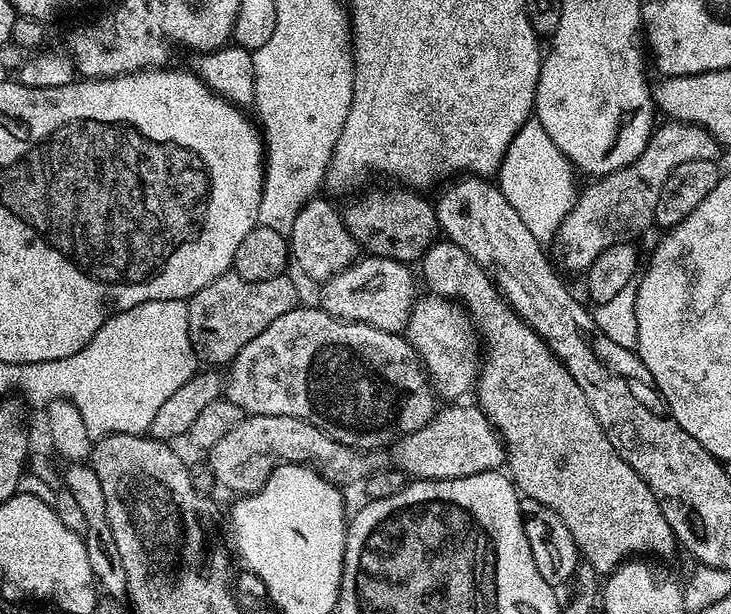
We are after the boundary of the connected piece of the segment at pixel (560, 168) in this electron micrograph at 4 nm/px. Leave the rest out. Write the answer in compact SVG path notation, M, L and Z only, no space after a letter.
M529 118L514 134L510 146L506 150L504 160L500 163L498 187L500 193L514 206L518 218L530 229L530 234L541 242L552 242L556 232L562 226L566 214L576 205L578 187L574 177L574 169L562 150L554 146L550 134L542 130L535 118Z

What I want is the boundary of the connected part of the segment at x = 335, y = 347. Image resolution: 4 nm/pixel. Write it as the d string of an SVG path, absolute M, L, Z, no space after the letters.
M319 306L291 308L289 312L282 314L282 318L274 318L274 322L270 322L270 326L266 326L266 330L262 330L262 334L258 334L258 338L254 338L254 342L246 342L246 346L242 346L242 350L238 350L238 354L232 359L231 364L227 365L223 395L230 402L234 402L234 406L241 408L245 414L285 416L286 418L308 420L314 427L322 430L338 443L345 444L348 448L357 449L364 454L372 454L375 448L385 447L384 449L387 449L395 444L401 436L409 436L414 430L422 430L422 426L429 424L438 411L438 397L434 391L434 385L428 373L424 371L416 351L403 335L378 330L369 324L354 324L347 320L339 320L326 314L324 309Z

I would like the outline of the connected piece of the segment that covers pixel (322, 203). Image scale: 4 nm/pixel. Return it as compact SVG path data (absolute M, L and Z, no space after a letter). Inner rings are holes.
M320 199L308 200L306 206L298 210L298 218L294 218L294 226L288 236L291 263L297 264L301 274L309 276L315 282L330 279L358 259L358 245L344 225L341 209L335 208L328 200Z

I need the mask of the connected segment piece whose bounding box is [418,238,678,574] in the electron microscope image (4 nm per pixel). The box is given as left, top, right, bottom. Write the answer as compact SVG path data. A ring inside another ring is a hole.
M440 238L425 250L418 261L418 272L422 280L424 275L425 282L432 287L429 289L435 295L463 306L474 321L486 349L480 375L476 377L474 396L480 399L480 411L504 441L510 479L527 499L542 502L542 506L554 510L554 514L566 522L566 530L570 530L570 538L574 538L576 551L583 563L589 564L598 574L607 574L629 558L648 554L644 552L653 552L656 556L672 556L676 548L678 552L674 530L670 522L666 522L650 486L646 486L646 482L622 459L618 450L610 446L610 438L606 438L598 418L594 418L594 410L578 382L574 382L566 366L550 351L544 339L509 306L482 265L474 262L462 246Z

